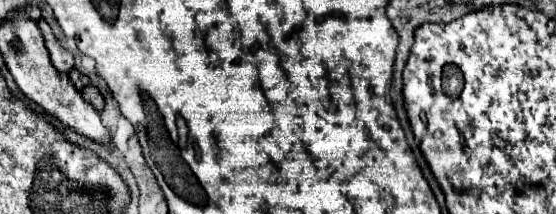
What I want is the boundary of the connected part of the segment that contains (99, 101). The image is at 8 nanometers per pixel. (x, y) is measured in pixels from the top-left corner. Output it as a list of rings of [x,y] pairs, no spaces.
[[[88,85],[88,87],[84,87],[80,93],[82,93],[84,101],[88,101],[90,105],[94,105],[96,111],[102,111],[102,109],[104,109],[104,99],[102,99],[102,95],[100,95],[100,91],[98,91],[96,87]]]

